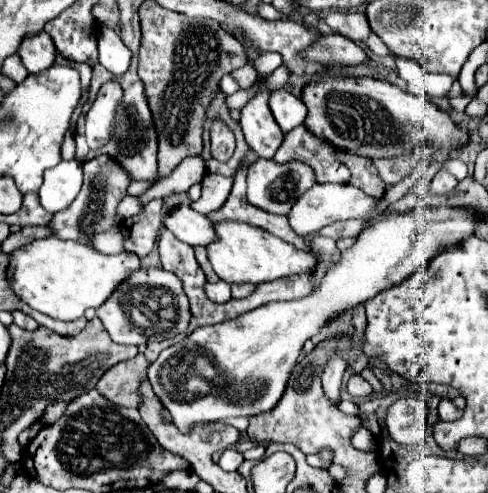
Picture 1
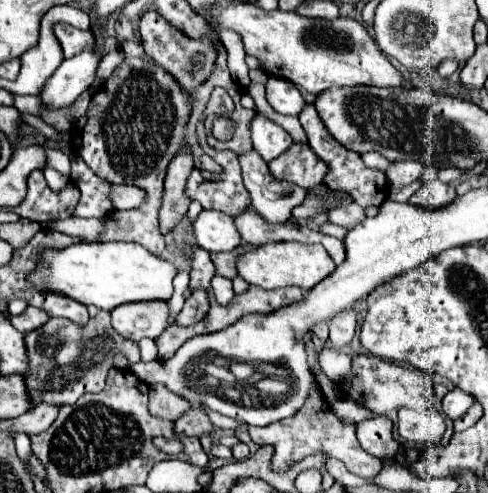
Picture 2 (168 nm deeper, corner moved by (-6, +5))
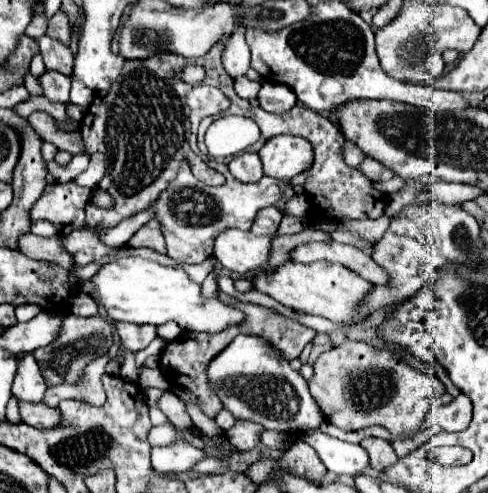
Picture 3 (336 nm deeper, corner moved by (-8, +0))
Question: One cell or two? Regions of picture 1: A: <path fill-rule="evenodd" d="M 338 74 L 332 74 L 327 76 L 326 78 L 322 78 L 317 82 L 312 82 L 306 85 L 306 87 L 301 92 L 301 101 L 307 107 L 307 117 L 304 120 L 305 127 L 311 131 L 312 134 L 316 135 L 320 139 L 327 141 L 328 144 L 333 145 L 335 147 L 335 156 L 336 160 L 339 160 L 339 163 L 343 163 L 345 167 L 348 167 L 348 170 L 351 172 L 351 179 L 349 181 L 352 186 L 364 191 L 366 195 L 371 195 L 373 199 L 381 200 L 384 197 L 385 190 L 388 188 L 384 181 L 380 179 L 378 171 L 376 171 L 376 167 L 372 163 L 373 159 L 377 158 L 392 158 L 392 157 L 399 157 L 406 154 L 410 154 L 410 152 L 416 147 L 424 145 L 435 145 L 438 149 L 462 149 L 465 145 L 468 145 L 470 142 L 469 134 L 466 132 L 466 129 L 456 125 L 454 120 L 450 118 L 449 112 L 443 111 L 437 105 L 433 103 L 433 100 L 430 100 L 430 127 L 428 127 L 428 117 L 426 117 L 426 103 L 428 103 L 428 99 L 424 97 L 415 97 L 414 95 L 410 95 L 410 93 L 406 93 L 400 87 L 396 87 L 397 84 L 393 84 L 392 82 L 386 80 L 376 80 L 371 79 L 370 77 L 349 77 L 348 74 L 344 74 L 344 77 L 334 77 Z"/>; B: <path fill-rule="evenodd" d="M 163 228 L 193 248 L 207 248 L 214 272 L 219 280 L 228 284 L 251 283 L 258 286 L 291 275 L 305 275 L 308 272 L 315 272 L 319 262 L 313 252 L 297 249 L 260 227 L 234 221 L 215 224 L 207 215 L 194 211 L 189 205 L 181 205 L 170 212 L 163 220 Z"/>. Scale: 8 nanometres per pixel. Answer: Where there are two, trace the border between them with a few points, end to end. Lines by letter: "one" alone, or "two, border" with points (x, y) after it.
A: two, border (335, 150), (350, 151), (353, 154), (365, 156), (371, 160)
B: two, border (215, 224), (216, 239), (206, 247)

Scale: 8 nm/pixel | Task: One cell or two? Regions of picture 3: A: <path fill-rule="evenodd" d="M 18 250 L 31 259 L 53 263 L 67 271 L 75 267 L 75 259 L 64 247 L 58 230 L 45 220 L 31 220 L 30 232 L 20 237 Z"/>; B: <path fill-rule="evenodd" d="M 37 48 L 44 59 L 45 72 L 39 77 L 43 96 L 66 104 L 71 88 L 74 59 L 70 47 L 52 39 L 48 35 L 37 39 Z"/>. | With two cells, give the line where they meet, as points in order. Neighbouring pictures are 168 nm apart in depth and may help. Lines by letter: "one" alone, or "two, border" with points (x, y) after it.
A: two, border (30, 232), (41, 236), (59, 235)
B: two, border (45, 71), (56, 70), (71, 77)

